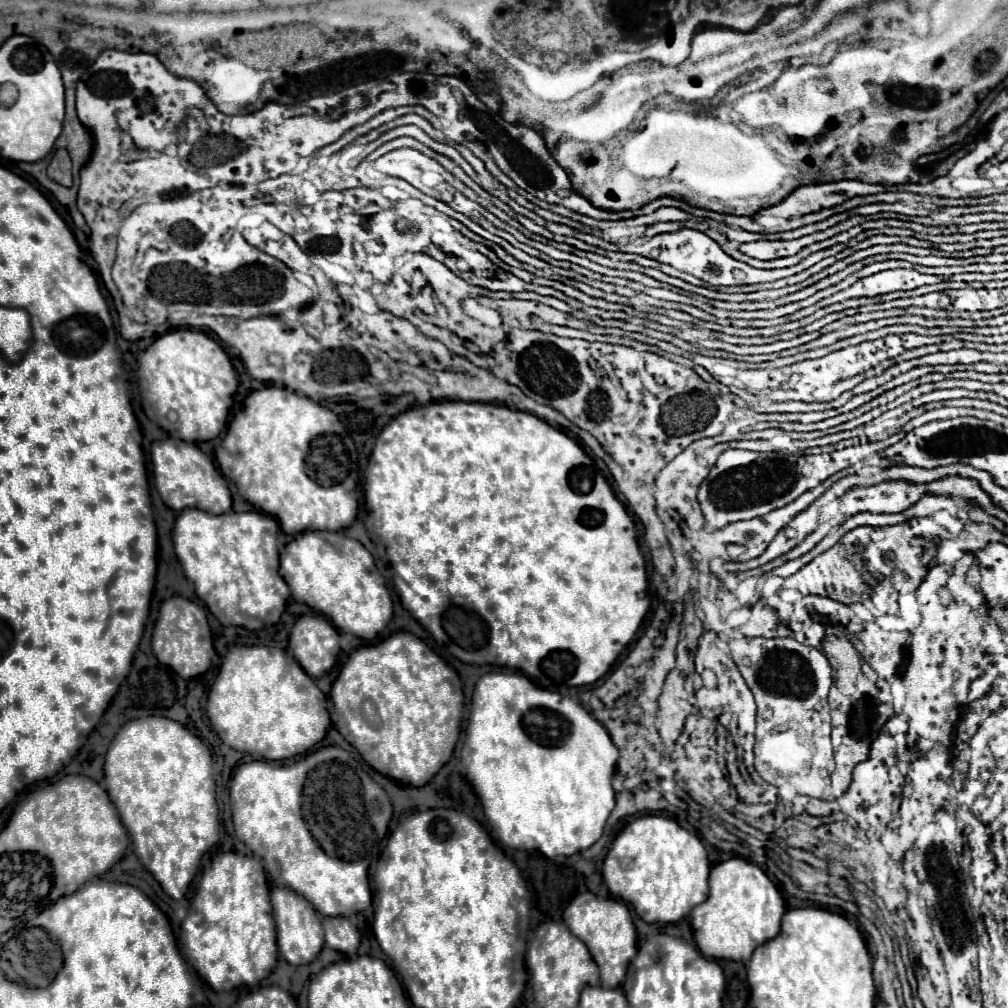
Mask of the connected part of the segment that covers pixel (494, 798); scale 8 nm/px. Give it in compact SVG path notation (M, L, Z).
M489 672L489 674L485 674L485 676L481 676L477 680L475 692L473 692L473 700L471 700L471 714L469 714L469 724L467 724L467 738L465 738L463 752L461 752L461 762L467 768L467 780L473 784L475 792L481 798L487 822L489 822L489 826L491 826L491 830L493 830L493 834L495 834L499 844L515 848L515 850L537 850L537 852L545 854L547 858L573 856L577 852L587 850L589 846L593 846L601 838L603 826L605 826L611 810L615 808L611 778L615 774L617 758L619 758L619 750L615 748L609 732L579 702L575 702L571 698L561 698L557 692L549 692L547 689L535 686L523 674Z

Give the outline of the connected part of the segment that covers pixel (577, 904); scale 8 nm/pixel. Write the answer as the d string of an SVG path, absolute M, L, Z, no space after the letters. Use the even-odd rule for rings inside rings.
M583 892L569 902L563 912L563 922L577 938L587 944L589 952L595 956L595 962L601 972L601 986L617 988L625 978L627 964L637 952L637 934L627 906L613 898L599 900L593 892Z

